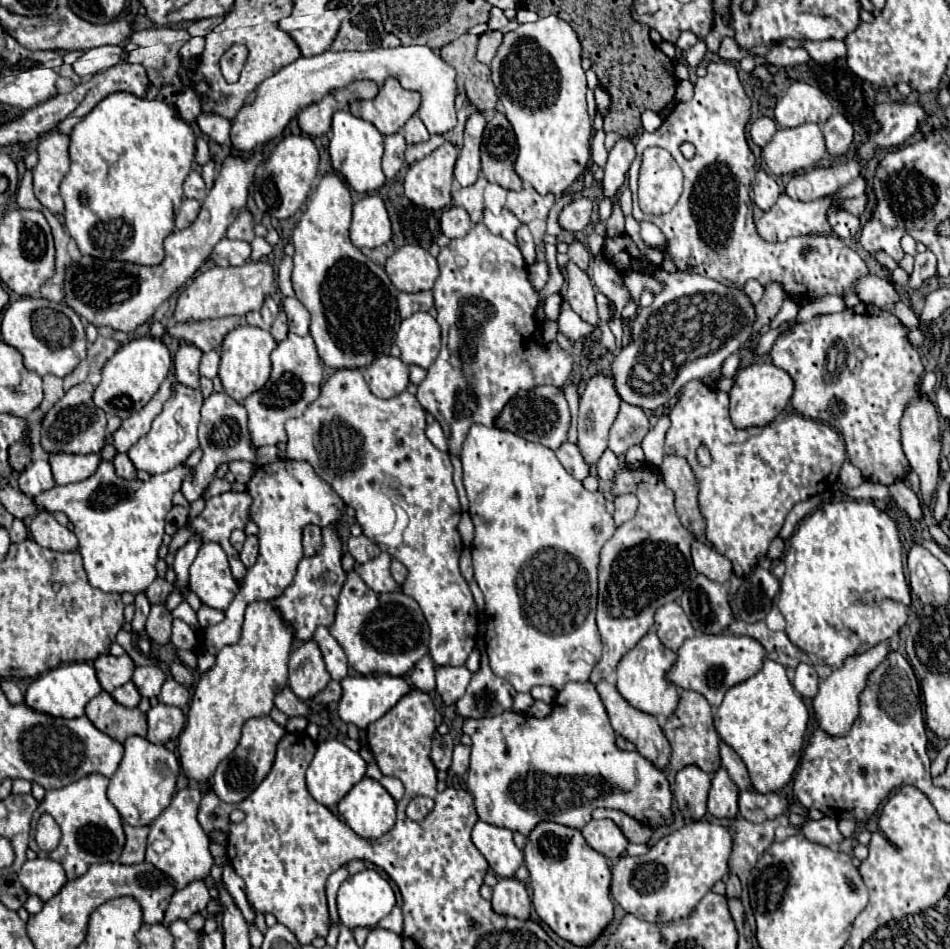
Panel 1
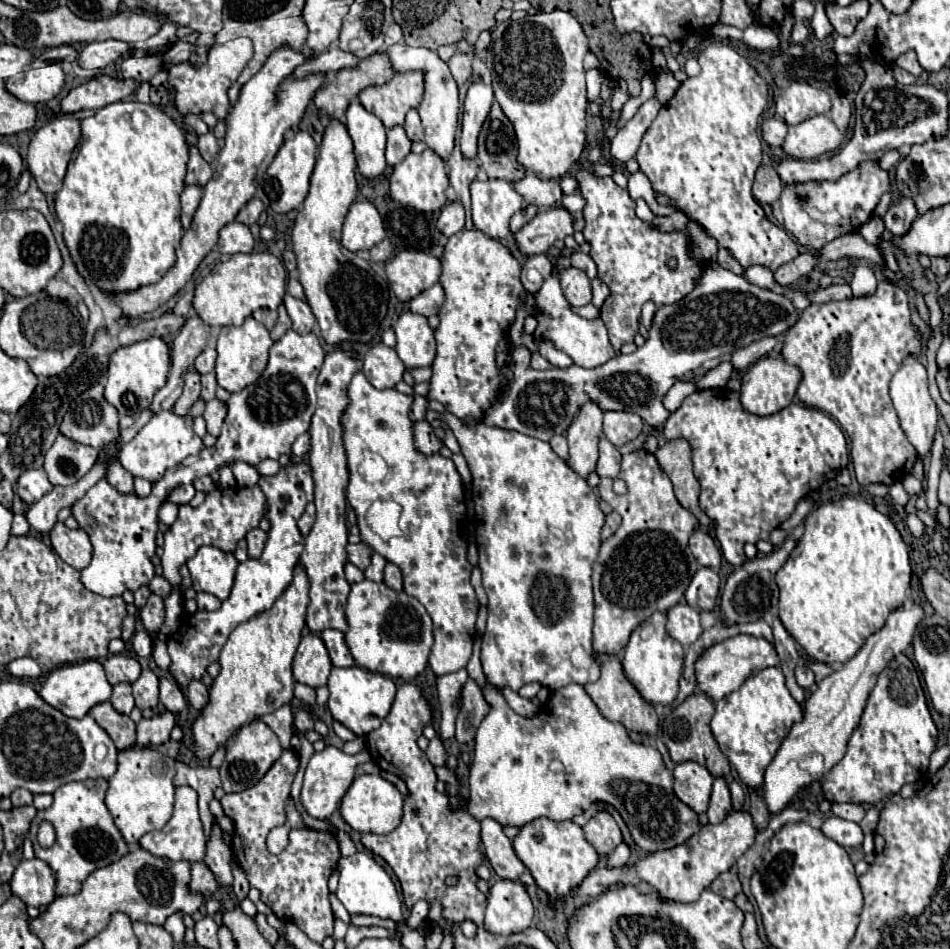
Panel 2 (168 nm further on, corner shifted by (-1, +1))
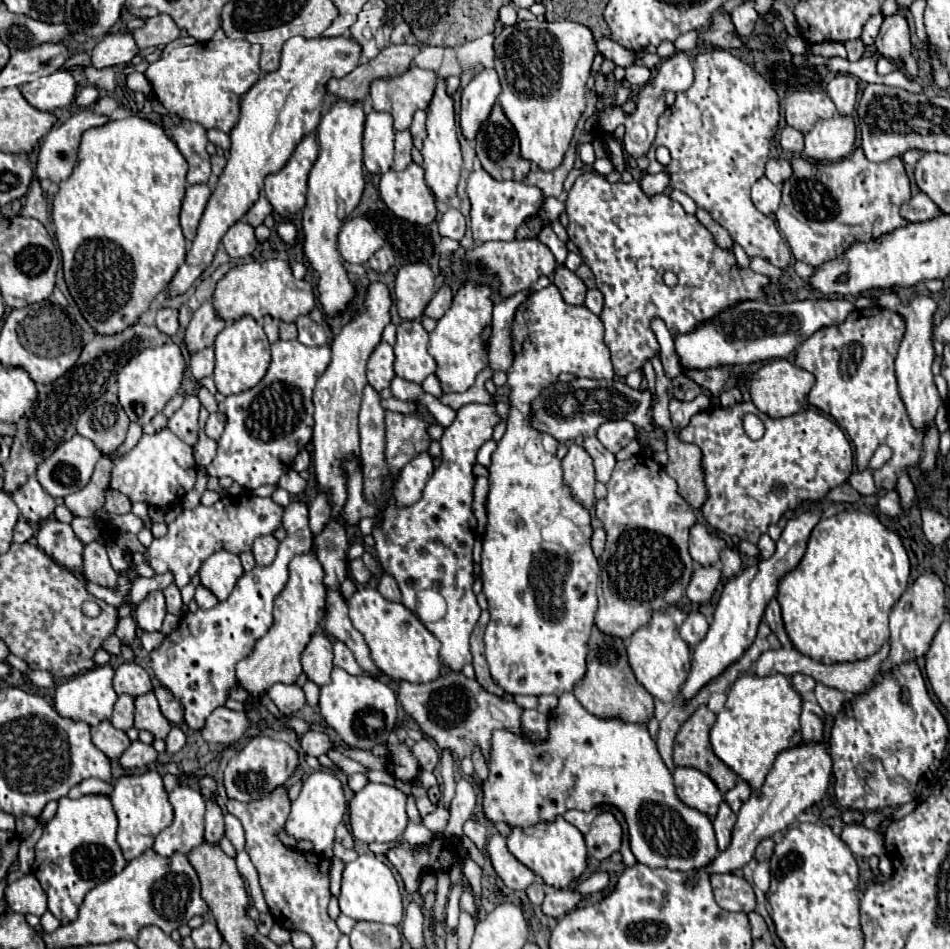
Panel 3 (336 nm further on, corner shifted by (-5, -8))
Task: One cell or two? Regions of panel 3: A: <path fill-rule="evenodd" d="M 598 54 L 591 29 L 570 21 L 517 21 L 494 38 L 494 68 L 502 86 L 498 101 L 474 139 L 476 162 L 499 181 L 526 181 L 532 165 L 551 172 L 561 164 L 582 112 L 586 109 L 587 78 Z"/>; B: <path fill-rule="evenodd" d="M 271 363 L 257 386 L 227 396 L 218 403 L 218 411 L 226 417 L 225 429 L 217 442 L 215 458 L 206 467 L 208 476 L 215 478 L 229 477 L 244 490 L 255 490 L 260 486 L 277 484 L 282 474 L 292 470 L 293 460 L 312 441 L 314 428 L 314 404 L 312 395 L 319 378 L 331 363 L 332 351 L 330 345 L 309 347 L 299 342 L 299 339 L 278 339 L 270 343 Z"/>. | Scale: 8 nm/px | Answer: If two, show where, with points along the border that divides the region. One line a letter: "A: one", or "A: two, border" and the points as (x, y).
A: two, border (497, 101), (516, 132), (520, 154), (532, 164)
B: one

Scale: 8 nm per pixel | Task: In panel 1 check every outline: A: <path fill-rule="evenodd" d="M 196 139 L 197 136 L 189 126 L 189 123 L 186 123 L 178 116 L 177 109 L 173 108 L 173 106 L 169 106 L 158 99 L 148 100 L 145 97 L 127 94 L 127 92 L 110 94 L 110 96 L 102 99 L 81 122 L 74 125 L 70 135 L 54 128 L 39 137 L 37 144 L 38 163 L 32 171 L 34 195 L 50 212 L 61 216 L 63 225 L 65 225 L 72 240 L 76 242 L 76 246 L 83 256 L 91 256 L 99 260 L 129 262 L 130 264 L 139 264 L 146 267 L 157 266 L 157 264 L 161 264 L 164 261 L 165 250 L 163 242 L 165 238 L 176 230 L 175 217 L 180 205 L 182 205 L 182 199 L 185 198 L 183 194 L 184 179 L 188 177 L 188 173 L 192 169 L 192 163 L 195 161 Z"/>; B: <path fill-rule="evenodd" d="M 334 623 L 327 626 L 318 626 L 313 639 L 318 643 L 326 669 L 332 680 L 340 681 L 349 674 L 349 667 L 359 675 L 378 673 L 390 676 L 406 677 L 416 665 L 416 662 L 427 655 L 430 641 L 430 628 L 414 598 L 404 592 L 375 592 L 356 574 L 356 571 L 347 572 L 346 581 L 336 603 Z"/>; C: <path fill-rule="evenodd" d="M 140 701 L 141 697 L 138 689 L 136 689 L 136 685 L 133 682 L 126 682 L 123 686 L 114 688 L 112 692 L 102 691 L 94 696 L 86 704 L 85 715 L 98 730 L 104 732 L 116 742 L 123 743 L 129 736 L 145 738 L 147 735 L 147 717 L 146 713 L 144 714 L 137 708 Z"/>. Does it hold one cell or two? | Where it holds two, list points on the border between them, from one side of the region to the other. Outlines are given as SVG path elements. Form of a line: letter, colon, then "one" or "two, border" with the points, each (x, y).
A: two, border (69, 135), (68, 169), (61, 179), (58, 190), (63, 201), (61, 216)
B: two, border (329, 627), (329, 633), (343, 649), (349, 666)
C: two, border (108, 693), (126, 707), (136, 708)

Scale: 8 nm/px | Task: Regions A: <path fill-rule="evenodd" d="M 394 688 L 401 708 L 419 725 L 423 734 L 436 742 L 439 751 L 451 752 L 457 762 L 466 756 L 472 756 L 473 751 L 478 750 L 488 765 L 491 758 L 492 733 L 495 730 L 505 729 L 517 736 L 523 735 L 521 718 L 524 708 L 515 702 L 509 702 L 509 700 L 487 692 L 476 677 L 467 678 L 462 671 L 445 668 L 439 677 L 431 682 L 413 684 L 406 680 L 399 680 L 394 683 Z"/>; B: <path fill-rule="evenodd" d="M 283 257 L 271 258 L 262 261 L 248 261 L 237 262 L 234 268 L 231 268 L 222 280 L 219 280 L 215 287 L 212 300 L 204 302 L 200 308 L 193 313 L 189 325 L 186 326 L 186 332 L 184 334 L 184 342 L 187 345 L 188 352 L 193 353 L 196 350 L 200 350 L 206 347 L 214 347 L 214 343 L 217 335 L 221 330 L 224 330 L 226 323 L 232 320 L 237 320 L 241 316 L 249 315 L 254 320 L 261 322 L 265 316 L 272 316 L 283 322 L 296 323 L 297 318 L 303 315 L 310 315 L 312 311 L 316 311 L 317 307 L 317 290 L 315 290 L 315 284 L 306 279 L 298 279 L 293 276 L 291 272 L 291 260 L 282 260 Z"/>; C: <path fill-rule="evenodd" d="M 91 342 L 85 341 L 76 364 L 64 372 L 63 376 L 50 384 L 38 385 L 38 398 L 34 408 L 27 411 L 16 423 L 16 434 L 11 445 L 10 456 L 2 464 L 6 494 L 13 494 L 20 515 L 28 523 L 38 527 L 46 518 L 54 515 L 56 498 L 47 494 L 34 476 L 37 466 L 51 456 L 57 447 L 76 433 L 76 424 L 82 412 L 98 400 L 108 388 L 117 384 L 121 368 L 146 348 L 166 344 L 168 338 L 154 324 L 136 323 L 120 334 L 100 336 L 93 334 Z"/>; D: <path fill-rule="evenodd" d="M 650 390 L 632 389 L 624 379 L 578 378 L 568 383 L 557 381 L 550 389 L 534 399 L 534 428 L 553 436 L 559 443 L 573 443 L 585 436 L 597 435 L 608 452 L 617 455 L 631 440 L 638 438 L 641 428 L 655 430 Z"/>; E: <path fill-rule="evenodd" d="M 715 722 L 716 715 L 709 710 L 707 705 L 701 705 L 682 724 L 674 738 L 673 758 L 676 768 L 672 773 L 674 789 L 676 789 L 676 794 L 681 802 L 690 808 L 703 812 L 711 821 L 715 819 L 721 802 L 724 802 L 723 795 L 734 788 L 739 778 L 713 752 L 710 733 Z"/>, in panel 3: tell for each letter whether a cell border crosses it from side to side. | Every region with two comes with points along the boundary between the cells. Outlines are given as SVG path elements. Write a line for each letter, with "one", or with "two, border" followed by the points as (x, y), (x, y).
A: one
B: two, border (212, 299), (216, 313), (226, 322)
C: two, border (33, 476), (31, 475), (20, 484), (13, 493)
D: two, border (639, 430), (626, 419), (610, 419), (605, 421), (595, 433)
E: two, border (676, 766), (699, 769), (712, 781), (722, 795)

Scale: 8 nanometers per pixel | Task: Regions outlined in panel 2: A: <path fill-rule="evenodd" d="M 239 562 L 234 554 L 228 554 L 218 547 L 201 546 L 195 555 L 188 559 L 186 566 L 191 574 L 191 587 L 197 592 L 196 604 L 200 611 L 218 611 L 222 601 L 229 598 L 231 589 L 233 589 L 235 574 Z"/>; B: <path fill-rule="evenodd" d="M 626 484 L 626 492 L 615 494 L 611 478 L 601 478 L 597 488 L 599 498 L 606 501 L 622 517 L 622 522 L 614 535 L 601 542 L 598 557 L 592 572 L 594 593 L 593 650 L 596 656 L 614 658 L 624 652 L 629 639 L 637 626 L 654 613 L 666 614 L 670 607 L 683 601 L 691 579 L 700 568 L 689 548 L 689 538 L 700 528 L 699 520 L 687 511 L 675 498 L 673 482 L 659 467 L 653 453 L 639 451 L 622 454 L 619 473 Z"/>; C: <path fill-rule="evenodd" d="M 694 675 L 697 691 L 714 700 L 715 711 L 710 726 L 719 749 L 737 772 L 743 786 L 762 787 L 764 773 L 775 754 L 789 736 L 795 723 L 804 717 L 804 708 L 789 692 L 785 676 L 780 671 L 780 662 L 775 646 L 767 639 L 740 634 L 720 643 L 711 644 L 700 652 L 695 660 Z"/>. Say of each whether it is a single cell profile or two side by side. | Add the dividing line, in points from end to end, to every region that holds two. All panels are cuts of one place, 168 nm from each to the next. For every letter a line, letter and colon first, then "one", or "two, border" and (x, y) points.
A: two, border (197, 593), (201, 591), (208, 592), (221, 602)
B: one
C: two, border (779, 666), (771, 665), (762, 668), (749, 676), (737, 688), (714, 701)

